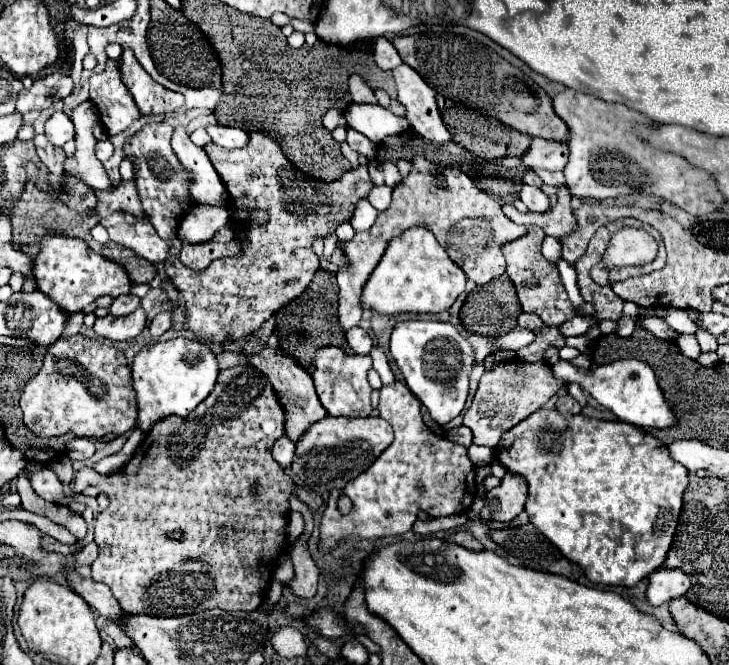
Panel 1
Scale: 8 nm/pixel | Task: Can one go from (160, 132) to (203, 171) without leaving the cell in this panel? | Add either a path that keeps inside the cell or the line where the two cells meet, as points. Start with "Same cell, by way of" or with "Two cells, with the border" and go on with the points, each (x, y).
Two cells, with the border (173, 128), (171, 147), (178, 156), (180, 163), (191, 175), (189, 192), (195, 204)

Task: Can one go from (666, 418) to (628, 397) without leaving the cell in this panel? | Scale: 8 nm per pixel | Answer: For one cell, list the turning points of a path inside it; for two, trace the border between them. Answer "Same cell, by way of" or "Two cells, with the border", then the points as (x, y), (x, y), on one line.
Same cell, by way of (647, 406)

